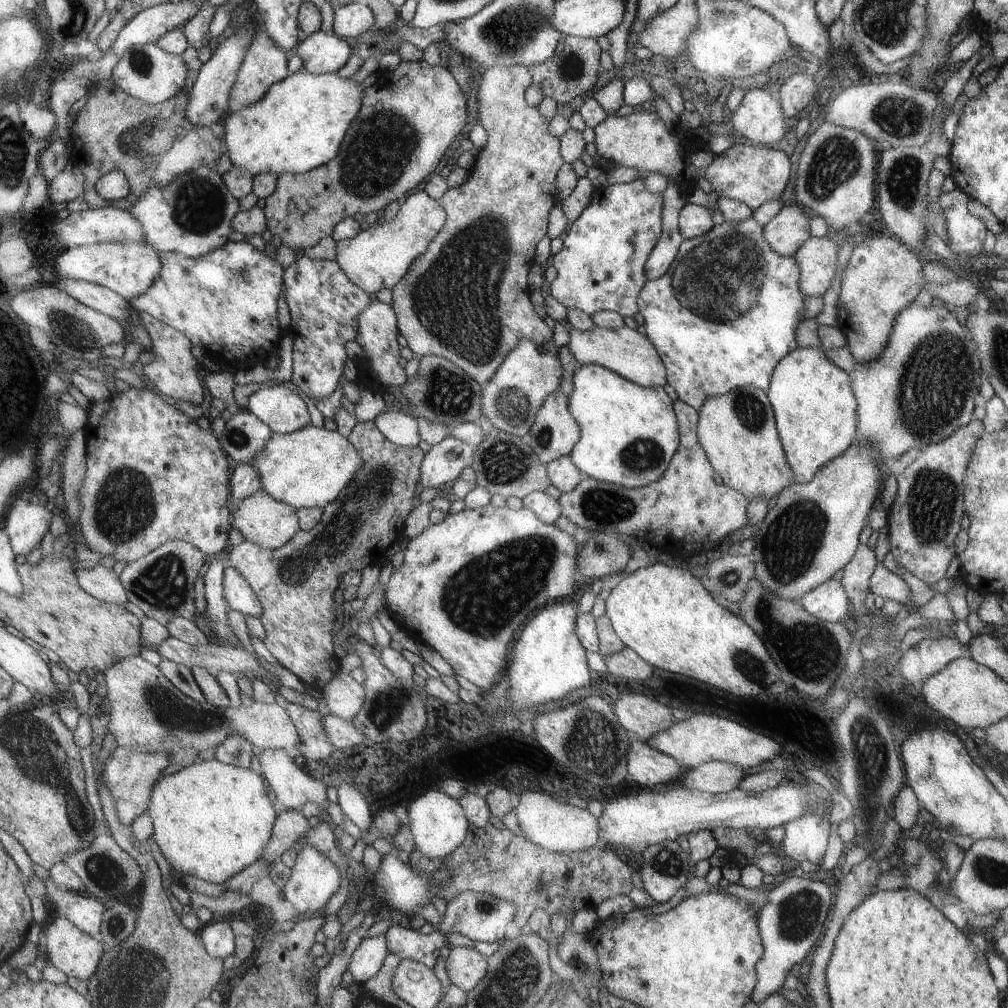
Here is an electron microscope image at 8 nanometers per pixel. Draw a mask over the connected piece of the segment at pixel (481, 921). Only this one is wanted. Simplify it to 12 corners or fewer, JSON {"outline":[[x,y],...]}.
{"outline":[[463,892],[447,902],[441,932],[503,942],[519,906]]}

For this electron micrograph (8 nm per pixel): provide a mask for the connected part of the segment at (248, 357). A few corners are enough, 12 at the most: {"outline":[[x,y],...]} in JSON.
{"outline":[[249,242],[161,254],[131,300],[227,368],[279,350],[285,268]]}

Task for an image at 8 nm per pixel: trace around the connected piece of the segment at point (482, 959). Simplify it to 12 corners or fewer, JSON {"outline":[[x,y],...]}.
{"outline":[[453,948],[451,982],[471,992],[489,974],[489,956]]}

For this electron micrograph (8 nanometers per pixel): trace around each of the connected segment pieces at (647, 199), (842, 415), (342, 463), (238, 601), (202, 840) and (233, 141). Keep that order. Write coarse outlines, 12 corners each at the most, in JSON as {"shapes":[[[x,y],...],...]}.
{"shapes":[[[645,180],[595,188],[553,256],[571,310],[633,318],[663,232]],[[787,354],[765,392],[795,484],[857,438],[851,376]],[[309,424],[247,464],[297,510],[327,508],[363,468],[349,438]],[[233,566],[225,574],[227,602],[245,616],[263,616],[255,588]],[[221,760],[167,772],[153,838],[175,872],[223,884],[259,862],[267,778]],[[305,68],[223,120],[233,166],[333,162],[367,88]]]}

